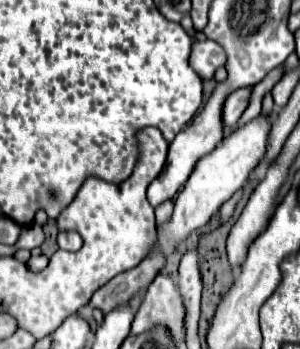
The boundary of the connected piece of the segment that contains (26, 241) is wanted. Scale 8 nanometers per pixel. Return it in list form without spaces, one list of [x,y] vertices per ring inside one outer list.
[[[32,223],[30,227],[22,227],[22,237],[18,239],[16,247],[18,249],[34,249],[34,247],[40,247],[40,237],[42,235],[42,229],[38,223]]]

